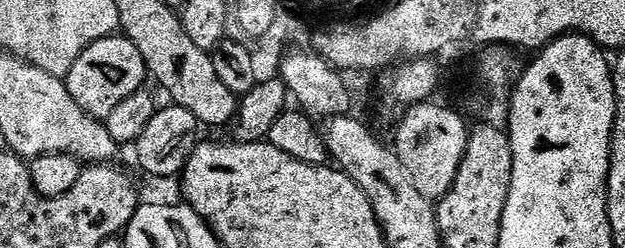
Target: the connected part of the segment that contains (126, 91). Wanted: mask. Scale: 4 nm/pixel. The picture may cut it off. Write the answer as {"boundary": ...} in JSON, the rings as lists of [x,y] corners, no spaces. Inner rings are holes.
{"boundary":[[[115,32],[106,38],[96,40],[72,64],[64,79],[68,92],[84,112],[94,118],[105,120],[108,112],[120,104],[120,100],[128,100],[136,91],[147,85],[148,75],[144,56],[140,56],[140,48],[132,44],[132,40],[121,32]]]}

